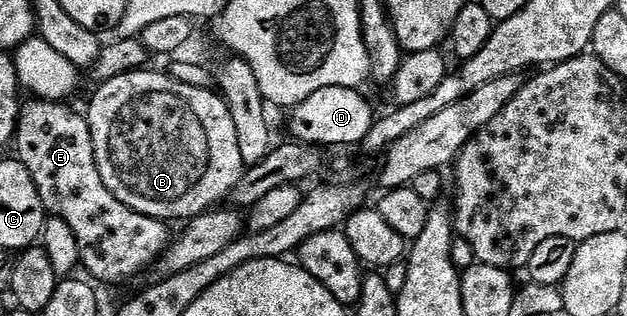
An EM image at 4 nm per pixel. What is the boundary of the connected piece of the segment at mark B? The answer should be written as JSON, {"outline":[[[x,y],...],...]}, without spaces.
{"outline":[[[150,69],[133,70],[129,74],[119,74],[115,78],[108,78],[102,83],[103,86],[96,92],[91,100],[91,107],[85,110],[85,117],[95,145],[95,159],[97,168],[101,172],[101,180],[105,180],[105,188],[113,192],[121,204],[125,204],[131,210],[144,214],[146,218],[157,218],[160,220],[172,220],[171,218],[198,219],[200,214],[208,213],[212,208],[218,207],[222,198],[226,199],[235,186],[240,185],[245,178],[245,167],[241,160],[241,148],[237,140],[237,128],[233,124],[231,111],[227,109],[226,101],[218,93],[210,89],[190,87],[189,84],[179,83],[170,77],[167,72],[161,74],[150,74]]]}

